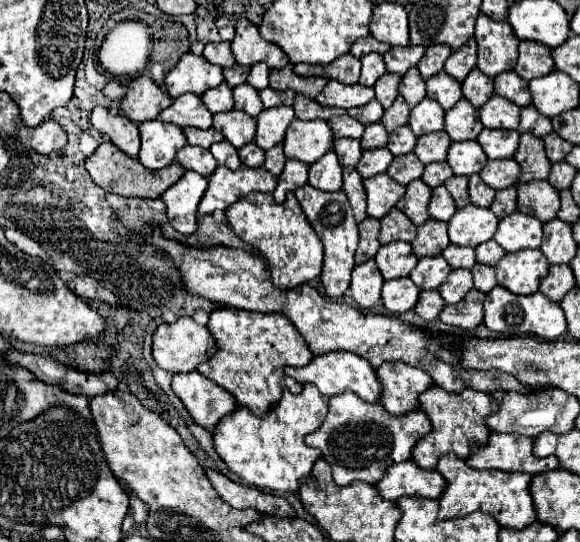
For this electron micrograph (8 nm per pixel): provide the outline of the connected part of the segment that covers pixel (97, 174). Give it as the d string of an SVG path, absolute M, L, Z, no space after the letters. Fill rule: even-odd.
M102 142L92 152L92 156L86 158L86 170L98 186L106 188L108 192L128 196L128 198L160 198L186 172L178 162L172 162L168 168L164 168L160 172L150 172L138 160L134 160L134 158L126 156L122 150L118 150L112 142Z

